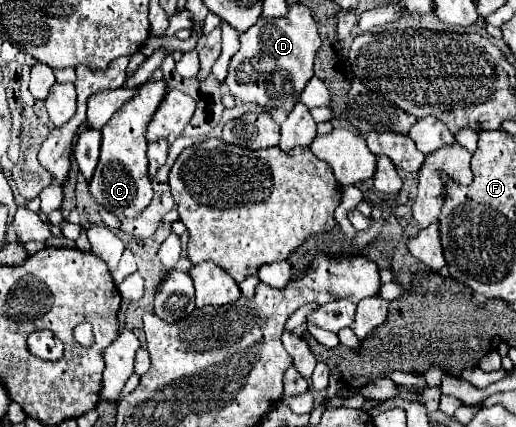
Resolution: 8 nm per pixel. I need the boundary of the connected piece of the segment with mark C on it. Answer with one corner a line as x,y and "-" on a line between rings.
165,81
145,83
139,87
139,93
121,105
121,109
111,117
111,121
101,129
103,143
101,143
101,159
89,183
91,197
109,213
117,217
137,217
153,197
151,181
147,177
147,139
145,129
149,117
153,117
157,103
165,95

